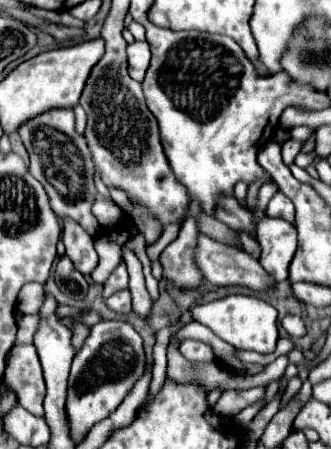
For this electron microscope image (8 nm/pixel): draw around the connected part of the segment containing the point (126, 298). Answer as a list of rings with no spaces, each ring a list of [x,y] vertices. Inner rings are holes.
[[[123,289],[119,293],[113,293],[107,299],[107,305],[113,311],[117,311],[117,313],[129,313],[131,311],[131,293],[129,293],[129,289]]]

